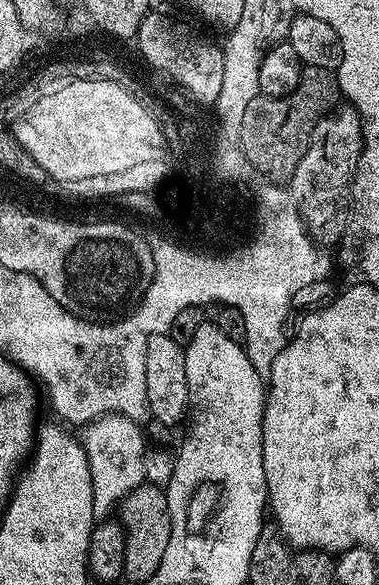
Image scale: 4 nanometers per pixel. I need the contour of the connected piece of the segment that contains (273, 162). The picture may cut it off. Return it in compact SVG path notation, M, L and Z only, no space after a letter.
M303 67L300 82L292 94L260 94L252 98L252 102L248 102L248 110L244 110L244 122L240 126L238 139L245 163L251 164L260 175L274 180L270 182L289 181L296 166L300 166L300 158L304 158L304 150L308 150L315 124L335 107L339 96L338 81L331 69Z

